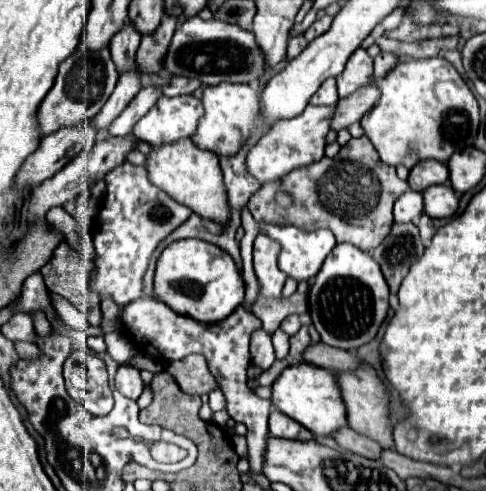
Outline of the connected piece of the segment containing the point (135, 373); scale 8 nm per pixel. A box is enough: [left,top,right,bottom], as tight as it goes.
[116,364,144,400]

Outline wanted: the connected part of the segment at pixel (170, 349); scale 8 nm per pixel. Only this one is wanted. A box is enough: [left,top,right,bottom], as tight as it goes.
[122,296,270,472]

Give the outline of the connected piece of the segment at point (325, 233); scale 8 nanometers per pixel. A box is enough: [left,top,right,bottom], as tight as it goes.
[264,226,336,282]

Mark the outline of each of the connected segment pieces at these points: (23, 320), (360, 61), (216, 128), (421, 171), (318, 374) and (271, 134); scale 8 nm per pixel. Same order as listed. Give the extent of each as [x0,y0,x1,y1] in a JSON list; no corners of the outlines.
[[2,314,36,342],[336,48,372,98],[192,82,260,154],[408,160,448,192],[272,362,348,436],[248,106,336,182]]

